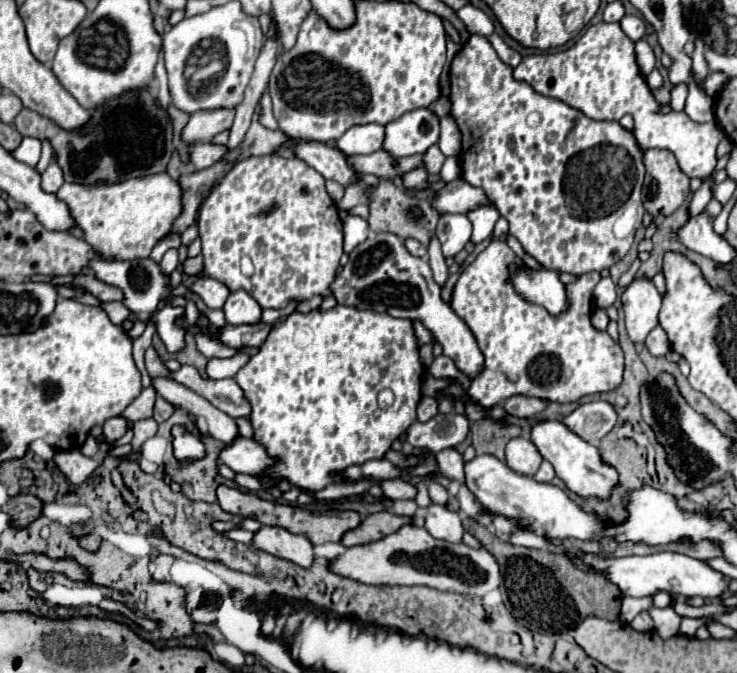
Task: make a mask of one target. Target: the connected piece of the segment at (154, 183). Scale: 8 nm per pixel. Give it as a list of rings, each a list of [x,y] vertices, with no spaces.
[[[168,173],[130,179],[114,185],[64,183],[58,199],[66,201],[72,217],[84,231],[84,239],[106,261],[132,261],[148,257],[152,247],[170,233],[172,221],[180,215],[180,187]]]

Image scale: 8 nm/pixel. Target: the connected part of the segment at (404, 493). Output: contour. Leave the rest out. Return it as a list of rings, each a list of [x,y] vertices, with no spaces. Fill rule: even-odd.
[[[388,479],[388,481],[382,481],[380,483],[380,489],[384,491],[384,495],[388,499],[414,499],[416,497],[416,489],[412,483],[406,483],[402,479]]]

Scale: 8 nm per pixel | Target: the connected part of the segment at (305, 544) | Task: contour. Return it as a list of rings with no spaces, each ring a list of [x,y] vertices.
[[[262,527],[254,535],[254,547],[288,559],[300,567],[310,567],[314,561],[314,549],[310,539],[306,535],[290,533],[282,527]]]

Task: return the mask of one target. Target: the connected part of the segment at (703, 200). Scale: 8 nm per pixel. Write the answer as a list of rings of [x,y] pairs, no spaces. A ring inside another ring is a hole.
[[[706,179],[706,181],[702,183],[702,187],[700,187],[700,189],[694,193],[694,197],[692,197],[692,203],[690,203],[690,215],[698,215],[698,213],[702,213],[710,199],[712,199],[710,179]]]

